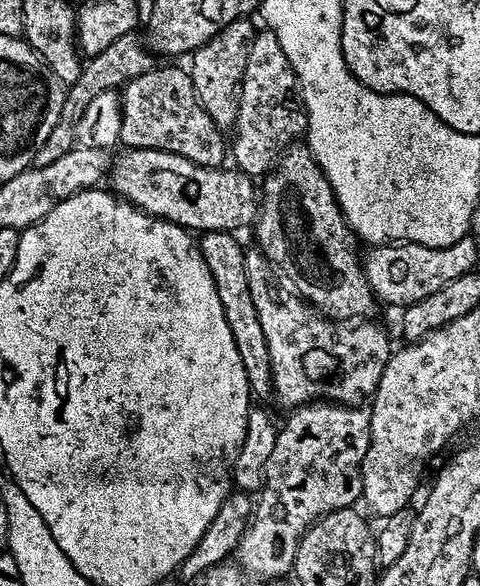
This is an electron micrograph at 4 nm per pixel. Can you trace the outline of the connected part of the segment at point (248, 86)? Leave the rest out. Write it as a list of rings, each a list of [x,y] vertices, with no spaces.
[[[261,29],[253,36],[253,44],[249,50],[245,73],[241,78],[241,89],[237,92],[237,136],[231,139],[231,159],[234,159],[236,170],[245,172],[250,177],[261,177],[273,170],[279,156],[297,139],[306,134],[309,122],[305,116],[305,108],[299,98],[297,74],[287,61],[287,53],[283,53],[283,45],[279,45],[279,37],[268,29]]]

